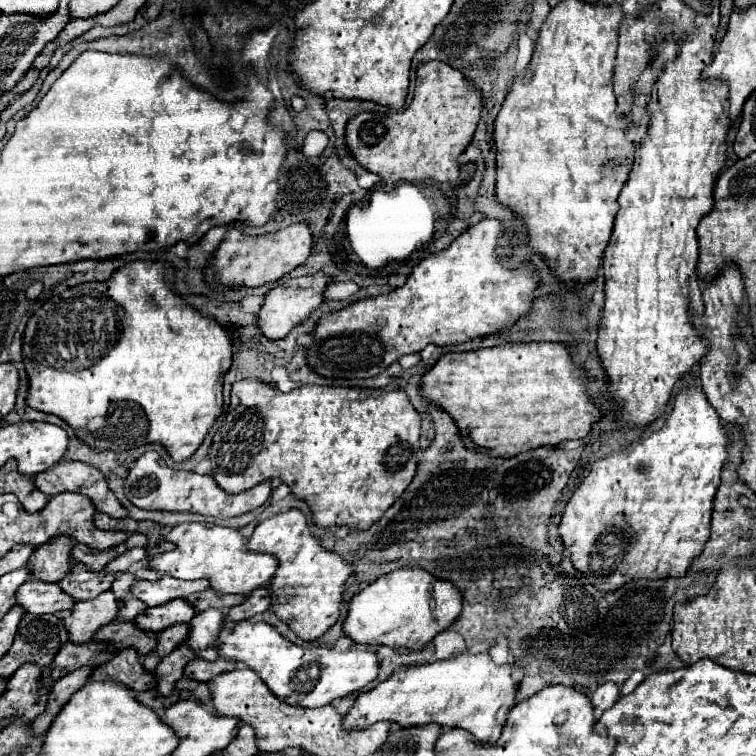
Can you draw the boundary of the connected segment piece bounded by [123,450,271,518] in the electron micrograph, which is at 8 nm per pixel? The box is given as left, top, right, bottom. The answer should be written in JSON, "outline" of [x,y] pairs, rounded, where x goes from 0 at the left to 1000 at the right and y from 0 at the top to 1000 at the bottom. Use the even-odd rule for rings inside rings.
{"outline":[[[192,598],[179,616],[171,622],[163,651],[168,661],[189,675],[213,675],[213,677],[258,677],[271,683],[292,683],[292,685],[308,685],[319,683],[324,677],[332,677],[343,669],[348,669],[358,653],[358,640],[348,638],[327,651],[319,653],[300,653],[287,646],[284,635],[279,630],[266,630],[258,624],[231,624],[213,614],[208,598]]]}

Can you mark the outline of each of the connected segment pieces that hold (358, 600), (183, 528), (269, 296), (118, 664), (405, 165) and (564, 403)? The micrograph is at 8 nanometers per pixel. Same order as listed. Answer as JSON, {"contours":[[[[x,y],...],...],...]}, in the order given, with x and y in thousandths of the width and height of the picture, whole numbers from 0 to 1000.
{"contours":[[[[530,751],[491,770],[462,796],[454,839],[470,852],[515,854],[520,860],[560,860],[610,812],[610,786],[599,772],[575,767],[557,751]]],[[[263,690],[237,693],[224,701],[218,709],[221,717],[231,720],[231,728],[210,733],[197,741],[197,751],[208,757],[218,757],[229,765],[239,767],[276,767],[276,775],[292,786],[329,786],[337,778],[353,775],[358,762],[366,754],[366,741],[353,733],[329,730],[324,725],[324,714],[311,698],[300,696],[274,696]]],[[[419,360],[414,365],[388,368],[366,381],[358,381],[351,389],[351,399],[340,415],[340,431],[345,434],[345,442],[356,450],[369,450],[369,447],[380,444],[396,426],[401,426],[414,410],[419,410],[425,405],[427,384],[435,373],[438,370],[433,365],[427,365],[427,360]]],[[[176,857],[160,860],[157,865],[152,865],[142,878],[136,878],[136,886],[144,899],[157,902],[179,915],[205,910],[205,905],[208,905],[205,892],[194,889],[187,881],[187,868]]],[[[562,82],[552,90],[552,111],[549,127],[536,146],[525,148],[478,148],[467,153],[456,167],[456,188],[464,206],[488,228],[504,233],[512,246],[522,246],[528,241],[546,241],[546,243],[586,243],[599,241],[607,233],[607,204],[620,193],[634,153],[636,153],[636,124],[631,116],[615,106],[602,90],[586,82]]],[[[668,455],[657,460],[634,460],[626,466],[591,466],[557,500],[557,524],[594,545],[607,574],[620,577],[634,598],[660,606],[676,606],[716,590],[737,590],[747,582],[774,579],[782,561],[795,553],[795,542],[776,526],[776,503],[747,455]]]]}

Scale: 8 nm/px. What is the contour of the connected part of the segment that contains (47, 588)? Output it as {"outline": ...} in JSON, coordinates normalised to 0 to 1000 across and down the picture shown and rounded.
{"outline":[[[36,767],[22,780],[22,799],[30,810],[54,815],[54,812],[75,812],[81,807],[97,804],[99,794],[86,783],[78,783],[75,772],[57,772],[52,767]]]}

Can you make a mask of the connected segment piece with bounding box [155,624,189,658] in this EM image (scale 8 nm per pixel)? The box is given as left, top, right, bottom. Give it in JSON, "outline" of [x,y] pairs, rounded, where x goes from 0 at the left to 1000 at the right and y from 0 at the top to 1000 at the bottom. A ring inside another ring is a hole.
{"outline":[[[231,825],[218,831],[213,839],[208,839],[208,854],[205,854],[205,865],[208,868],[218,868],[221,862],[226,862],[234,852],[239,852],[245,847],[245,841],[250,839],[247,825]]]}

